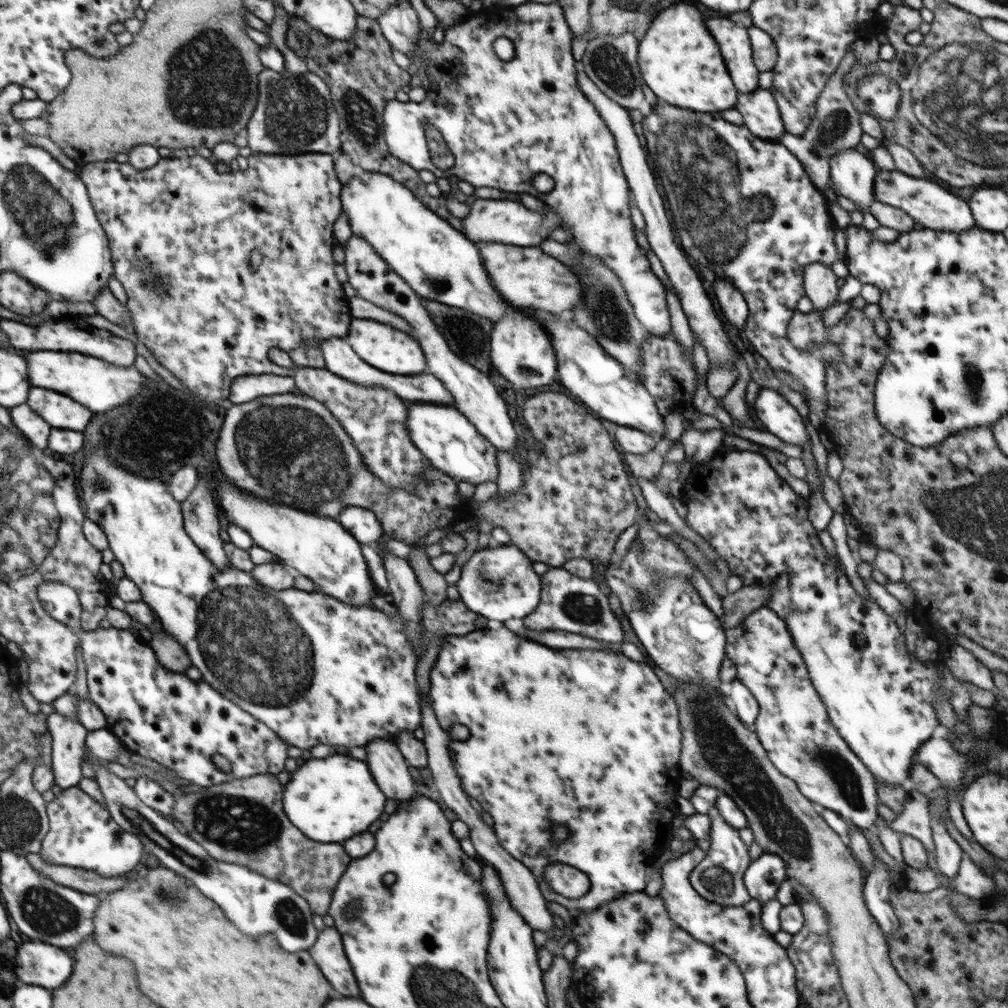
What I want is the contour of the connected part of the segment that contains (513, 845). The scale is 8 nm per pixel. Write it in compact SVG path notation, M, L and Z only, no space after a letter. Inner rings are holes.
M504 625L498 630L488 627L476 629L464 636L444 636L442 649L435 660L429 674L429 700L434 709L439 725L448 733L453 724L463 724L468 727L470 736L465 740L448 741L449 753L453 762L454 770L460 777L463 791L473 801L480 811L490 814L494 819L494 833L498 837L500 846L509 852L516 861L524 864L534 877L540 887L542 896L547 901L558 902L569 910L581 909L592 911L601 904L610 902L624 893L644 891L647 885L647 874L649 867L662 856L670 847L674 838L671 821L677 813L676 797L680 782L685 777L679 758L681 755L681 724L679 721L678 705L673 695L666 691L652 666L648 663L641 663L631 660L622 652L611 650L552 650L548 646L536 644L532 640L526 640L522 636L516 636ZM612 764L622 764L626 770L636 772L638 768L638 780L612 780ZM554 824L566 824L568 826L568 839L562 843L554 843L554 834L547 831ZM556 864L566 864L586 874L591 882L590 890L580 898L566 898L554 892L544 881L545 868Z

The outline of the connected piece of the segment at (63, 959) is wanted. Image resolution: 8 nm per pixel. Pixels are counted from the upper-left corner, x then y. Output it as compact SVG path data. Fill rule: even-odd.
M44 942L18 946L16 956L10 961L21 984L58 988L72 974L72 958L64 950Z

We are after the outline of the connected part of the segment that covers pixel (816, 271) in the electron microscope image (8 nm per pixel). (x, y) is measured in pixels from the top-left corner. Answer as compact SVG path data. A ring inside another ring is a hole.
M811 262L804 267L803 285L814 310L822 312L832 306L839 295L838 281L831 267Z

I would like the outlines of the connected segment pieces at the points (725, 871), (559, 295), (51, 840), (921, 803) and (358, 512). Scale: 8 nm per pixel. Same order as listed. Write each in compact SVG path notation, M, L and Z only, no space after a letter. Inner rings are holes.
M720 813L710 818L710 849L704 860L690 873L692 886L708 901L724 906L744 906L751 896L746 890L743 878L750 865L749 848L742 842L739 832L730 827Z
M474 242L496 290L514 307L540 308L558 314L577 308L583 300L583 288L577 274L557 258L538 247L521 247L498 242Z
M78 785L63 789L47 804L46 812L49 830L39 852L46 864L96 871L102 877L118 877L130 874L146 856L140 838L124 830L111 817L108 808L103 808Z
M909 788L906 804L902 814L897 816L893 822L887 822L891 830L898 834L908 834L916 838L926 850L935 853L931 818L929 814L929 804L931 796L918 792L914 788Z
M347 506L337 521L361 544L374 545L383 537L380 521L366 508Z

